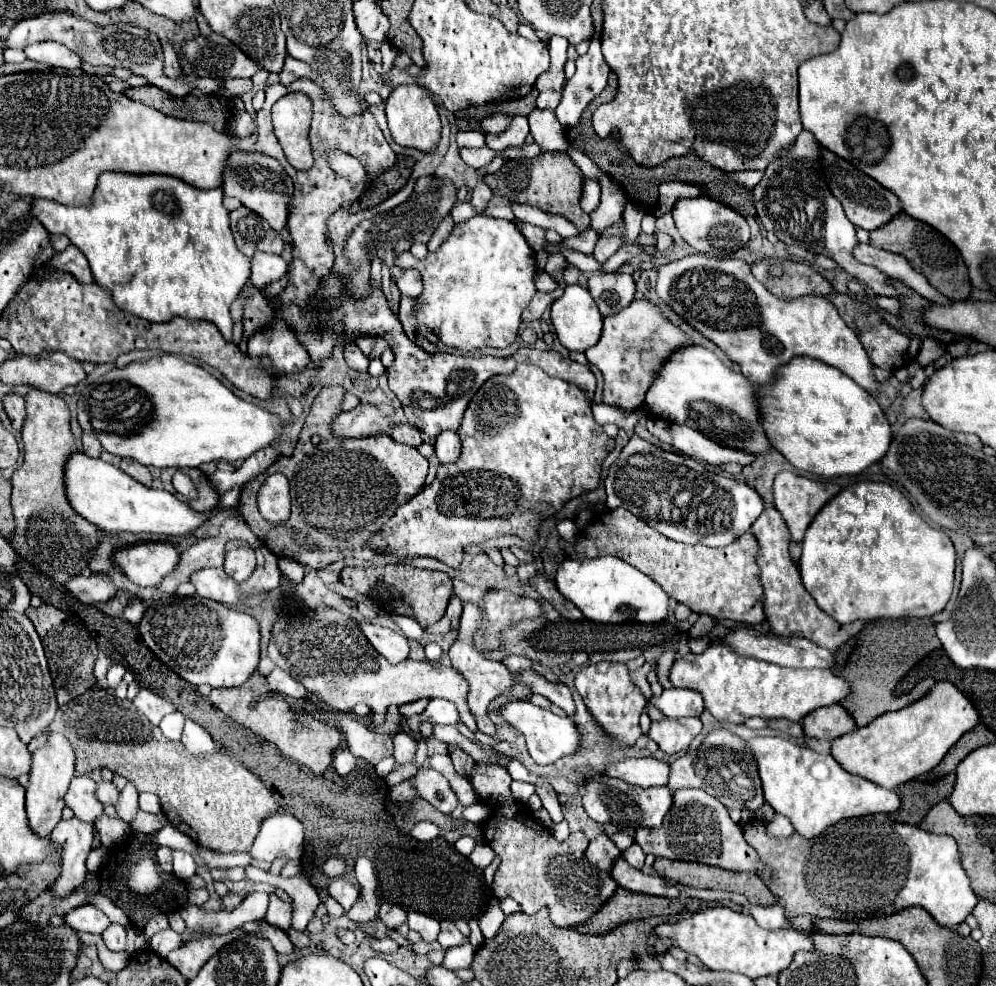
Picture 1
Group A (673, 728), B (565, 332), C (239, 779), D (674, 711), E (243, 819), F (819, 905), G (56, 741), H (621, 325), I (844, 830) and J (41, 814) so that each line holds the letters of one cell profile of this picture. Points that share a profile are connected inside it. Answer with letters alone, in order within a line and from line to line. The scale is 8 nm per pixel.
A
B
C E
D
F I
G J
H

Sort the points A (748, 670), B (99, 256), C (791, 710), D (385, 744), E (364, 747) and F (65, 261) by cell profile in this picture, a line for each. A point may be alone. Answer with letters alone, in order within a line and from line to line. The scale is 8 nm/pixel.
A C
B
D E
F

